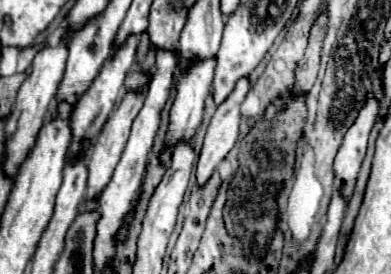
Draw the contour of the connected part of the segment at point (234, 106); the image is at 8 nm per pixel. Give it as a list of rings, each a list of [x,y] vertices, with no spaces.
[[[242,77],[236,83],[236,89],[218,105],[208,125],[202,153],[200,153],[198,167],[196,167],[198,185],[204,185],[210,179],[216,165],[220,165],[224,157],[228,155],[228,151],[234,147],[238,139],[238,125],[242,121],[240,105],[246,99],[248,91],[250,91],[250,79]]]

